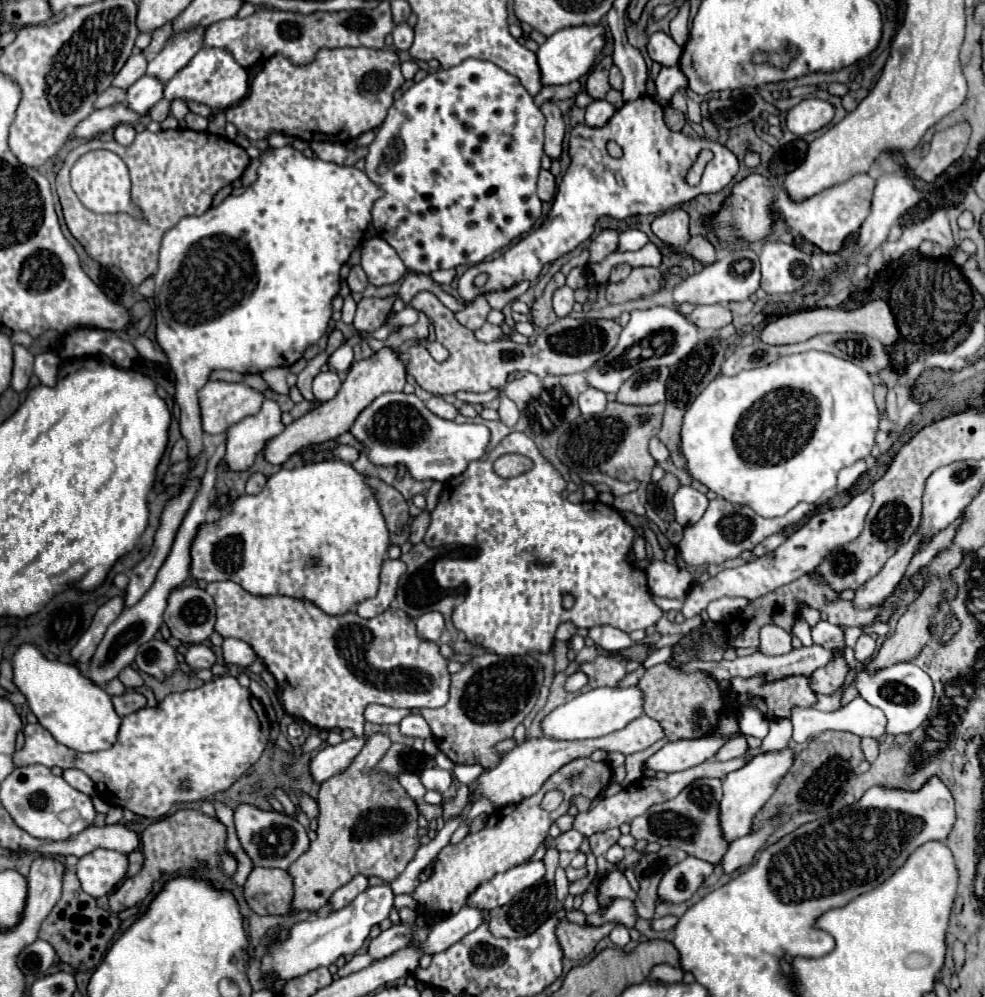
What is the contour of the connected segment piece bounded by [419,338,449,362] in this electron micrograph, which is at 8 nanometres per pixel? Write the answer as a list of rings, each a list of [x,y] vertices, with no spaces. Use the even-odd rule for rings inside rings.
[[[419,340],[419,346],[423,346],[423,348],[427,348],[429,350],[429,354],[437,360],[437,362],[443,362],[443,360],[447,360],[447,350],[445,350],[445,346],[441,346],[439,342],[431,342],[431,340]]]

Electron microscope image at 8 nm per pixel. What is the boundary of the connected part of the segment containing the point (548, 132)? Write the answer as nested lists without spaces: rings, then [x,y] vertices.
[[[551,100],[541,106],[541,112],[547,118],[547,124],[545,124],[545,154],[551,160],[557,160],[561,156],[561,150],[563,150],[565,124],[563,124],[559,108]]]

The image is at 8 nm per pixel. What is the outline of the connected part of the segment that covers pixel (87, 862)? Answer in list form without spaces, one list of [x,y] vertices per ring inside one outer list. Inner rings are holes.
[[[97,848],[77,862],[77,878],[81,888],[95,898],[111,894],[127,872],[127,856],[115,850]]]

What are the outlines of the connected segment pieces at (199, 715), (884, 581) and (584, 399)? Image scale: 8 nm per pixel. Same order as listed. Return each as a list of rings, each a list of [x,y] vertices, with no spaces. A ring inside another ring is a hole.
[[[219,676],[197,690],[165,696],[161,706],[141,708],[139,712],[125,716],[119,730],[119,740],[109,750],[103,752],[83,754],[69,750],[67,746],[59,744],[51,736],[51,732],[47,732],[41,724],[27,724],[23,728],[25,748],[15,752],[13,762],[15,766],[43,764],[47,768],[59,766],[63,770],[79,768],[91,776],[97,794],[109,806],[121,806],[145,818],[151,816],[161,818],[171,810],[175,802],[193,802],[229,788],[239,776],[247,772],[249,766],[253,766],[259,760],[265,746],[269,744],[269,732],[271,732],[271,722],[265,714],[263,704],[251,694],[251,690],[243,688],[233,676]]]
[[[915,532],[911,536],[911,540],[907,544],[903,544],[895,556],[891,556],[887,560],[887,564],[883,566],[883,570],[873,576],[871,580],[867,580],[859,590],[855,590],[855,598],[853,598],[853,606],[857,610],[867,610],[867,608],[875,608],[879,606],[895,588],[895,584],[903,578],[905,568],[909,564],[909,560],[915,556],[917,548],[919,548],[919,532]]]
[[[587,388],[579,396],[579,406],[581,406],[583,414],[599,414],[607,406],[607,398],[605,398],[603,392],[599,392],[595,388]]]

